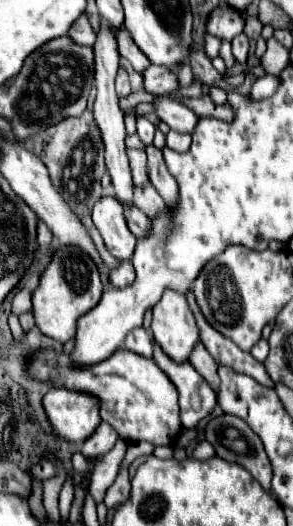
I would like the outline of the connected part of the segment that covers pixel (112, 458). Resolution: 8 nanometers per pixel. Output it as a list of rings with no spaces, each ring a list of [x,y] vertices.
[[[117,440],[115,448],[111,452],[97,458],[95,472],[91,476],[91,486],[89,486],[89,494],[93,496],[95,502],[103,502],[107,488],[115,482],[117,472],[119,472],[119,462],[123,460],[125,450],[127,450],[127,442]]]

